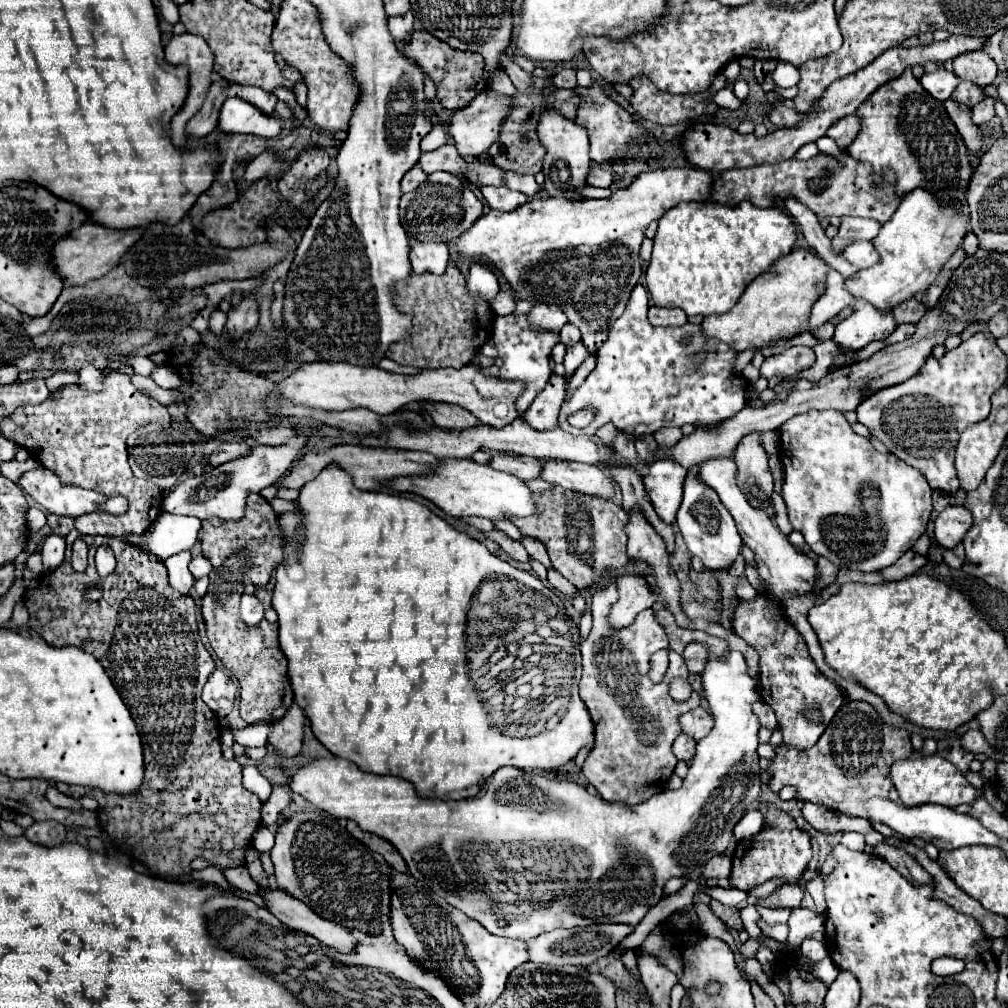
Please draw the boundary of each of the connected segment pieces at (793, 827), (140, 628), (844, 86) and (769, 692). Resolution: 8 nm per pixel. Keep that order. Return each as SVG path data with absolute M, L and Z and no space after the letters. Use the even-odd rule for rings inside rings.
M769 806L759 808L765 816L765 826L763 830L749 838L749 840L739 840L735 854L733 854L733 870L731 870L731 884L733 888L751 892L755 886L773 880L773 878L783 878L789 884L797 884L801 874L807 870L807 864L811 860L811 836L805 830L799 830L795 820L781 810Z
M71 534L67 536L67 552L65 560L59 568L41 576L39 586L35 590L25 592L25 606L31 612L29 626L51 646L77 646L85 652L93 654L125 706L129 708L145 752L145 784L137 790L135 796L117 796L105 794L101 790L79 788L69 784L57 784L59 792L71 794L75 798L91 796L99 802L99 826L109 834L113 846L127 854L129 858L139 858L153 876L169 876L179 878L191 872L191 862L195 858L205 858L211 866L219 868L237 868L245 862L247 846L251 844L253 832L261 826L261 800L241 786L241 766L235 760L225 760L221 752L221 724L217 714L205 706L201 700L201 688L207 676L215 670L213 656L203 646L197 632L195 618L195 602L191 596L181 596L169 588L169 580L165 576L165 564L153 560L153 556L145 556L137 552L137 548L129 548L121 538L109 536L81 536L89 546L89 566L85 572L75 572L71 566ZM97 546L109 546L115 552L117 568L107 578L99 578L95 570L95 550ZM95 586L101 590L101 598L97 602L85 600L85 592ZM37 610L51 610L53 618L47 624L41 624L37 618ZM229 838L231 844L223 844Z
M951 34L943 42L933 40L931 44L925 44L925 46L911 46L911 48L893 46L885 54L881 54L873 64L865 66L861 72L857 72L853 76L847 76L845 80L839 80L837 84L831 84L823 92L821 104L809 116L805 116L805 120L801 124L797 124L793 128L777 128L775 132L769 132L763 138L757 138L755 134L739 134L737 130L731 130L731 128L725 128L725 126L697 124L697 126L691 128L689 136L685 136L685 142L687 142L685 144L685 154L689 156L689 162L693 166L703 168L703 170L713 170L713 172L723 172L723 170L731 170L731 168L749 168L749 166L757 166L757 164L775 164L777 160L787 160L803 144L817 142L825 134L825 128L829 128L829 124L833 124L833 120L837 120L837 116L845 116L845 112L855 112L859 108L859 104L869 94L873 94L885 82L889 82L893 78L899 78L905 68L913 68L915 64L923 66L927 62L933 62L933 64L941 66L947 60L957 58L959 54L973 52L973 50L983 50L985 44L987 44L987 38L983 38L983 36Z
M757 596L753 602L739 602L733 632L759 654L761 698L777 714L783 744L797 750L811 748L845 702L841 690L817 670L803 636L787 622L779 602L771 602L765 596Z

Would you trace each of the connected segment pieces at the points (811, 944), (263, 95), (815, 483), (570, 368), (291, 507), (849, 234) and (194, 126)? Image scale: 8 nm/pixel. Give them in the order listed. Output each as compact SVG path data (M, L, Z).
M805 940L805 944L801 944L801 954L813 962L819 962L827 956L827 950L821 940Z
M229 82L229 86L225 86L223 94L225 96L237 96L237 98L253 104L255 108L259 108L261 112L267 112L267 114L273 114L273 108L277 104L277 98L271 92L265 92L265 90L257 88L257 86Z
M809 410L797 414L777 428L781 436L781 462L785 472L781 495L789 512L789 522L803 534L817 556L829 558L837 568L877 572L895 564L915 540L927 530L931 516L931 488L925 476L897 456L877 452L867 438L853 432L839 410Z
M577 342L573 348L567 348L563 366L565 366L565 380L569 380L573 376L573 372L589 358L589 352L585 350L585 346L581 342Z
M274 498L270 501L270 505L278 514L282 512L297 512L297 510L299 510L299 508L297 508L297 502L283 500L280 498Z
M843 216L841 218L841 226L839 226L839 232L837 236L831 240L833 244L833 250L835 252L841 252L843 246L851 240L873 240L879 232L881 224L875 222L875 220L869 220L869 218L853 218L853 216Z
M215 76L215 84L211 84L209 94L201 106L201 110L185 124L185 134L193 136L193 138L203 138L209 132L215 130L217 126L217 112L225 100L225 96L221 94L221 86L225 84L223 78Z

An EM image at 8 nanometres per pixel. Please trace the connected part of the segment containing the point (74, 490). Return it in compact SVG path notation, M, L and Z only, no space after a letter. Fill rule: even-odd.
M43 466L25 472L21 476L19 484L25 488L25 492L29 496L35 498L35 502L39 502L51 514L77 518L77 516L89 514L89 512L105 512L105 514L111 514L111 516L121 516L129 510L129 504L127 504L125 496L105 496L105 494L97 494L95 490L83 490L83 488L77 488L77 486L61 486L59 478L51 470L45 470Z

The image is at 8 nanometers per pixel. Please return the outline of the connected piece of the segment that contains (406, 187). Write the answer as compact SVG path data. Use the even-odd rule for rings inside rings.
M413 166L413 168L403 176L403 180L401 180L401 190L403 190L403 192L411 192L411 190L415 190L425 178L427 178L427 174L421 172L421 168Z

